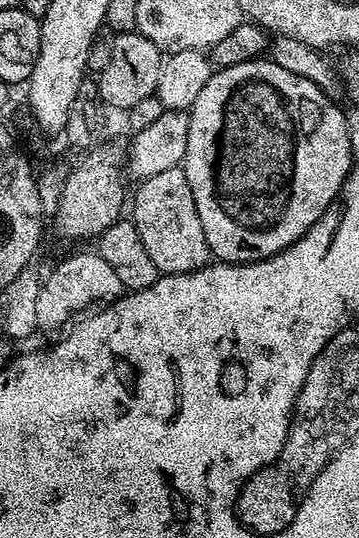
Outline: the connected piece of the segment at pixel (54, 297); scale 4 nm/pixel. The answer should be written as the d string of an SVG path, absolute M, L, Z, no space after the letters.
M74 254L71 258L64 259L47 278L41 279L36 296L38 330L58 330L73 314L81 315L99 304L109 304L115 298L121 298L123 293L124 288L116 277L116 272L112 272L112 267L99 254Z

